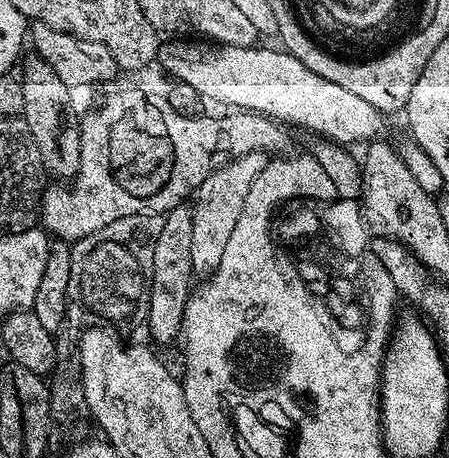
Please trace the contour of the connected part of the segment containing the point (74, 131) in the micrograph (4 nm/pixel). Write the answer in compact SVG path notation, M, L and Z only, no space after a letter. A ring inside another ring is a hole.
M32 53L23 60L23 113L22 118L30 128L38 145L47 174L60 177L62 181L75 178L81 167L80 117L72 105L72 91L58 74L44 62L41 56ZM25 62L25 63L24 63ZM65 179L65 180L64 180Z

